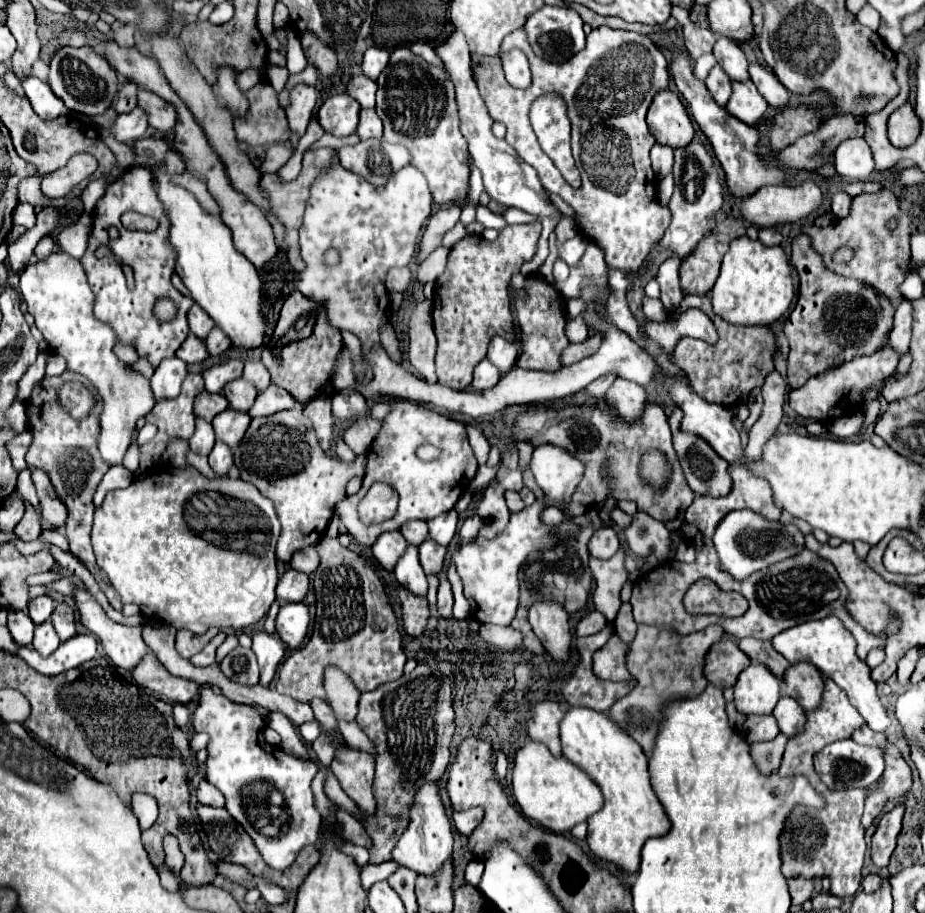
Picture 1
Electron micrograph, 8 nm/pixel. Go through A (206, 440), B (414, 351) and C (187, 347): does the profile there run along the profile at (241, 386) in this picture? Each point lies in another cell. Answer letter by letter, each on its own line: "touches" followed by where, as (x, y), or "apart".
A: apart
B: apart
C: apart

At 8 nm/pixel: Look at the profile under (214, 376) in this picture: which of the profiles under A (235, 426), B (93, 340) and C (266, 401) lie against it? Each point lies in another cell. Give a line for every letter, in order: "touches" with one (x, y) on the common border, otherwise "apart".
A: apart
B: apart
C: apart

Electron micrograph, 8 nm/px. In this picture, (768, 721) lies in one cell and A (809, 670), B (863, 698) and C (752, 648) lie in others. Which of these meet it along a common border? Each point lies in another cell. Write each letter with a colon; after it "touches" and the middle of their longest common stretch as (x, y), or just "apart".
A: apart
B: apart
C: apart

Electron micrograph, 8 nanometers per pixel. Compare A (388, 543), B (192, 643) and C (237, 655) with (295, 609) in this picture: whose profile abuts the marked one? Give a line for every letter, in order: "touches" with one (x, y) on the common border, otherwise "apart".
A: apart
B: apart
C: apart

